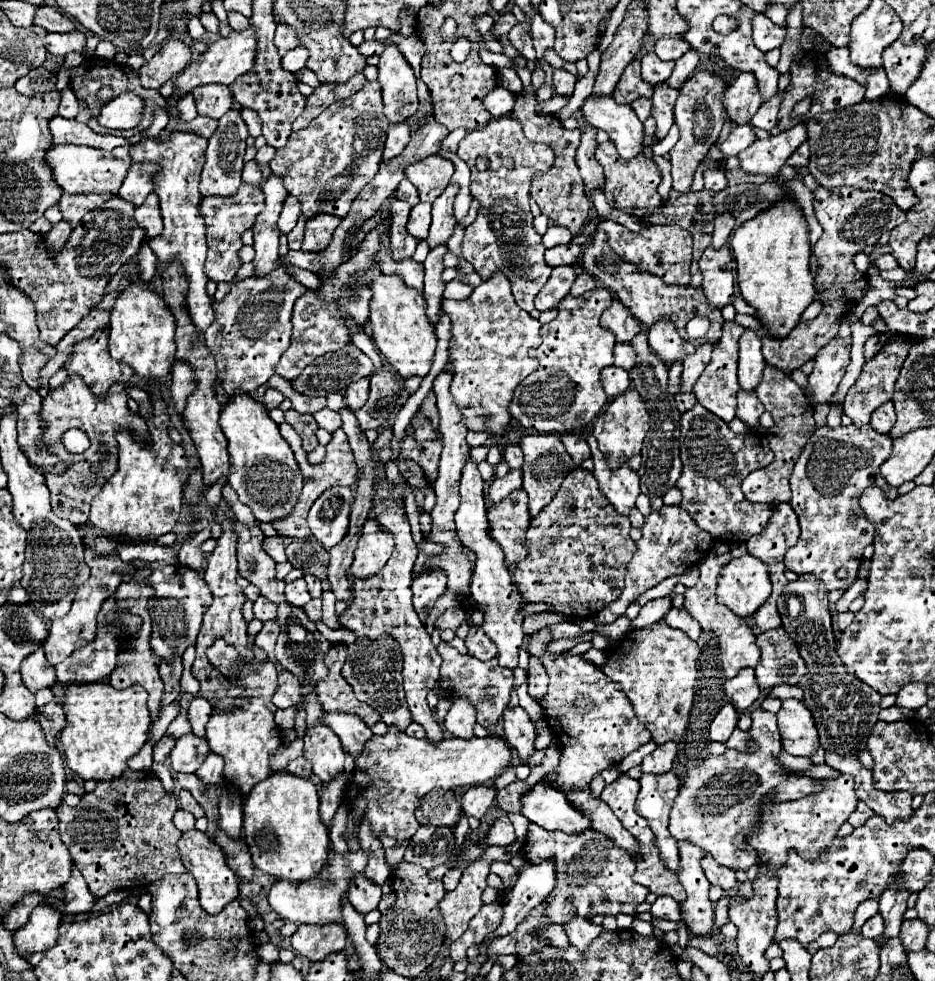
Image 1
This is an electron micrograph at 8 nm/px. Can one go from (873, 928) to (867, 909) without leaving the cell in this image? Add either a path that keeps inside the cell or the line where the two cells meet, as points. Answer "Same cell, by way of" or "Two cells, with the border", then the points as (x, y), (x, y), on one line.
Two cells, with the border (861, 934), (861, 930), (864, 926), (864, 923), (868, 919), (870, 919), (870, 917), (873, 917), (877, 912), (879, 912)

